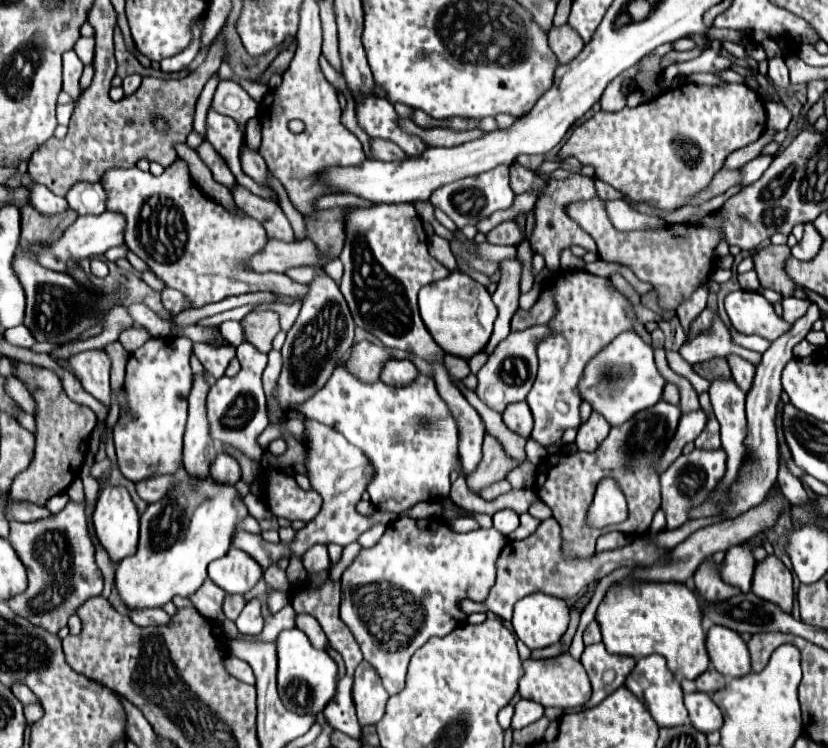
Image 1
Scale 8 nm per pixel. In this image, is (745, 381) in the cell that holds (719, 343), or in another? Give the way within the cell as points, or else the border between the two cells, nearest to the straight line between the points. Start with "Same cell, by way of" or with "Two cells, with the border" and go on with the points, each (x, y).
Two cells, with the border (727, 361), (727, 359), (730, 356), (736, 355), (740, 358), (743, 358), (744, 360), (747, 360), (748, 362), (753, 363), (753, 365), (756, 367)

